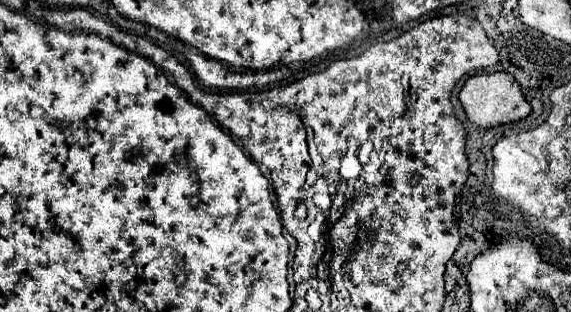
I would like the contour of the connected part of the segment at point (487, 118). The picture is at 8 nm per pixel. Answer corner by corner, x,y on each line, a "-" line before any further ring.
489,73
469,77
459,93
459,101
467,113
467,119
477,129
491,129
503,123
515,123
531,113
531,105
525,101
519,83
509,73

